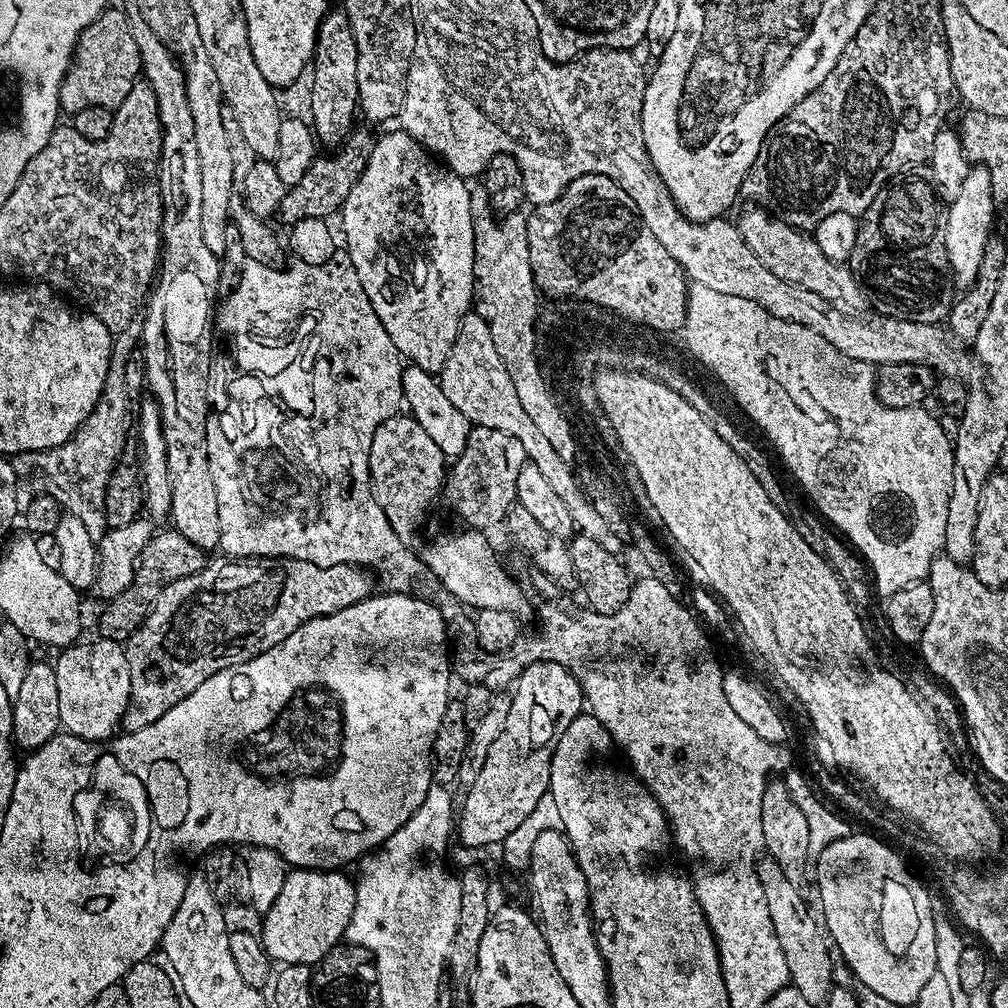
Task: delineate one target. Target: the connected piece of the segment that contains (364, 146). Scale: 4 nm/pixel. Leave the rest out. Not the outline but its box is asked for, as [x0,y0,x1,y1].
[278,130,376,226]

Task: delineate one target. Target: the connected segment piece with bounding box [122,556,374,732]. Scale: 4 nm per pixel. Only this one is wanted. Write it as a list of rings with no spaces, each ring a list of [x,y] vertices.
[[[285,556],[232,558],[227,562],[229,564],[222,565],[217,572],[212,566],[205,566],[198,574],[170,582],[152,603],[142,626],[127,640],[124,653],[130,666],[130,700],[122,721],[124,732],[142,730],[142,726],[158,722],[170,706],[178,706],[182,698],[194,694],[194,690],[198,690],[206,678],[218,674],[218,670],[238,666],[278,646],[306,622],[346,610],[346,606],[368,599],[374,590],[373,573],[356,564],[318,566]]]

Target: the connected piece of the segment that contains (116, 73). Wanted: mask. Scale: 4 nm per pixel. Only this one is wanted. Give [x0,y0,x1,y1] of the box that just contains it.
[60,6,141,114]

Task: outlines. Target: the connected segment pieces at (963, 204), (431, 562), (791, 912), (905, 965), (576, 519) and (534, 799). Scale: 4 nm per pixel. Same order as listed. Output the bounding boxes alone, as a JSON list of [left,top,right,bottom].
[[946,167,998,290],[422,530,534,622],[756,854,834,1006],[814,834,937,1006],[438,310,622,553],[458,661,586,848]]

